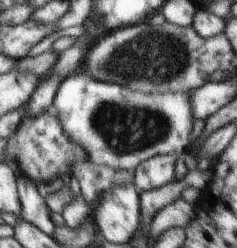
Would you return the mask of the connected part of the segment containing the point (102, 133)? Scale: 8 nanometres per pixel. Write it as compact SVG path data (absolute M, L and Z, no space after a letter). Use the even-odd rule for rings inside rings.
M82 69L74 74L68 75L57 88L53 104L55 112L59 114L59 121L62 123L63 129L67 132L67 137L75 142L75 145L80 145L88 154L90 162L96 165L111 166L114 170L129 170L134 171L135 168L145 160L156 155L177 154L179 156L184 151L188 151L192 142L190 141L190 132L194 121L189 93L142 93L140 91L131 91L128 87L120 86L116 83L103 83L95 78L92 78Z

